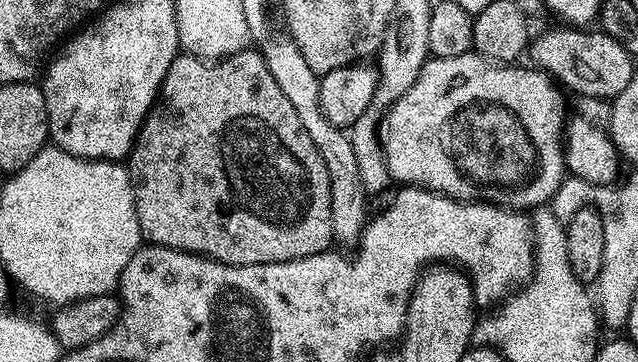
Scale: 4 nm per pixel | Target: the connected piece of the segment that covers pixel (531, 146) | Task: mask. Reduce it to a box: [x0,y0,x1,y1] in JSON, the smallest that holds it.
[379,50,567,196]

